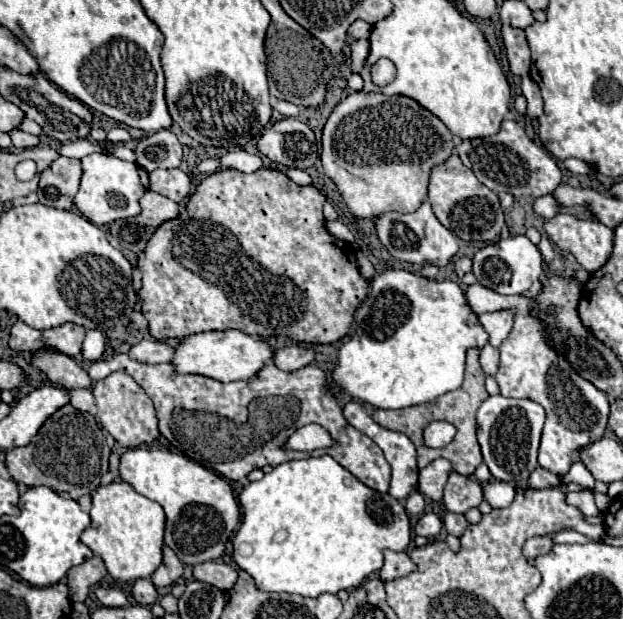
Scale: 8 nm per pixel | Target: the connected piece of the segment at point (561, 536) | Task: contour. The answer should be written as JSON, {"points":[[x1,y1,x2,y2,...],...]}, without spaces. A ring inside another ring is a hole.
{"points":[[558,531,554,537,552,537,554,543,584,543,584,541,590,541,586,539,584,535,576,533,576,531]]}

